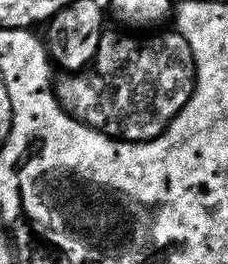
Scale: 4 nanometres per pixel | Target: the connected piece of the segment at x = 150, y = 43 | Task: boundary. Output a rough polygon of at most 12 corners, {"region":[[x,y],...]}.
{"region":[[177,31],[103,32],[57,78],[75,121],[155,141],[194,94]]}

